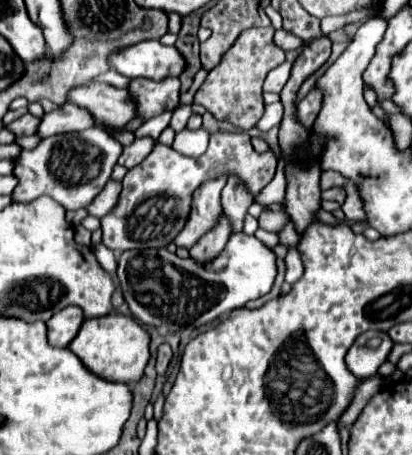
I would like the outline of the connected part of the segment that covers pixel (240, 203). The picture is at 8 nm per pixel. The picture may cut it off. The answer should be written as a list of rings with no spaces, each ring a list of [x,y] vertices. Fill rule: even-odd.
[[[231,175],[227,185],[223,187],[221,203],[223,203],[223,211],[227,213],[227,217],[231,217],[233,231],[241,231],[243,217],[247,215],[247,209],[253,203],[253,195],[251,191],[247,191],[247,185],[237,175]]]

